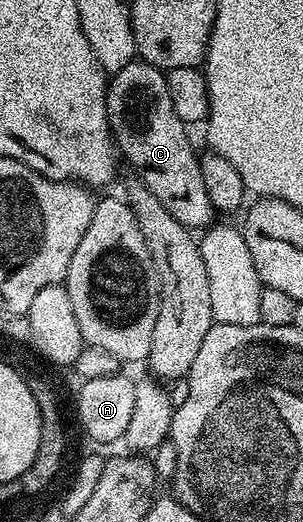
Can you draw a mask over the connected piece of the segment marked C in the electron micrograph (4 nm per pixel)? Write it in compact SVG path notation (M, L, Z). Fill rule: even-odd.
M144 61L125 65L108 80L105 104L116 150L129 158L130 165L137 170L136 178L159 197L163 209L175 221L190 229L208 228L214 222L215 210L203 185L198 152L193 152L189 140L190 128L179 121L179 113L171 105L165 72Z

